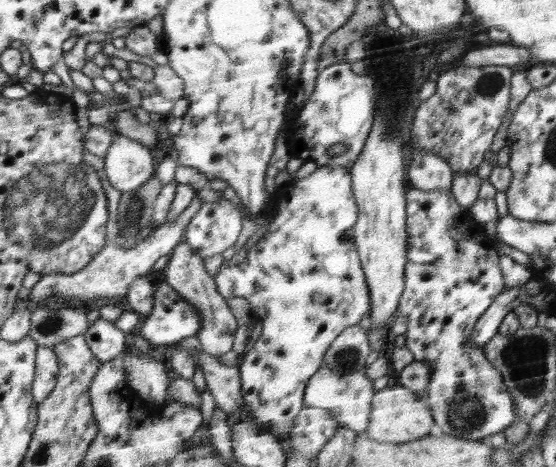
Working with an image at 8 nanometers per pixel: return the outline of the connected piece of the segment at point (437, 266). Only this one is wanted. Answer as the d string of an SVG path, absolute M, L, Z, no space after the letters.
M412 188L411 192L407 194L407 265L405 265L405 281L404 290L402 291L396 315L407 318L408 327L405 333L405 347L414 355L414 359L420 362L426 362L431 367L430 385L428 385L427 402L433 410L434 423L436 431L458 436L459 439L482 440L488 438L495 433L503 432L507 429L516 417L515 403L512 395L507 391L502 372L498 370L486 358L486 352L483 347L478 347L471 340L473 329L478 325L478 321L494 299L505 289L505 276L501 269L501 253L497 249L496 240L488 239L488 236L483 232L482 225L477 225L469 215L469 212L462 210L462 206L457 203L453 193L450 190L443 191L421 191L421 189Z

